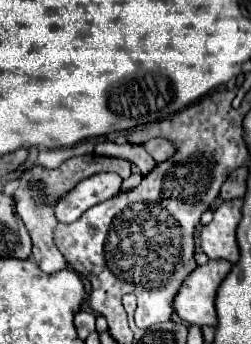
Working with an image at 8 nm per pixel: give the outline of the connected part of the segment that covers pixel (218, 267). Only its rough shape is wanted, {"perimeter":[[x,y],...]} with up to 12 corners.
{"perimeter":[[207,261],[173,299],[181,321],[217,325],[215,293],[231,263]]}

